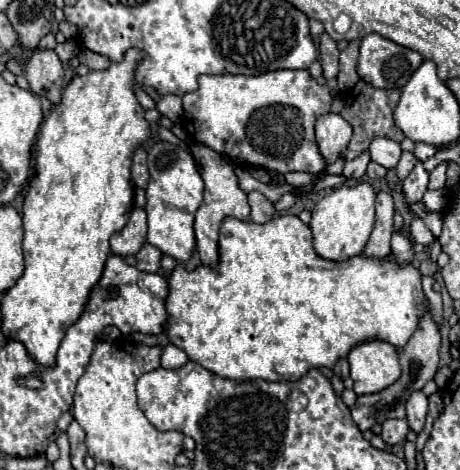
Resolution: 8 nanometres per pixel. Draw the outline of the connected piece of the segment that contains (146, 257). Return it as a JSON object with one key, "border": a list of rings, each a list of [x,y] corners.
{"border":[[[146,243],[136,255],[136,269],[146,271],[146,273],[158,273],[160,271],[160,259],[162,259],[162,253],[156,247]]]}

